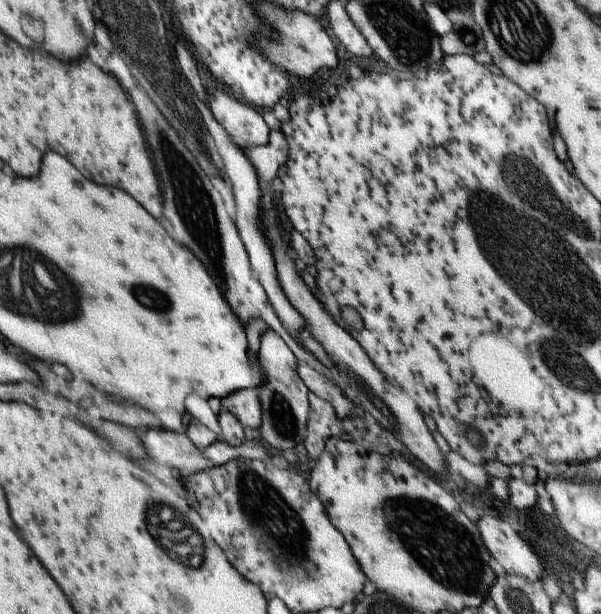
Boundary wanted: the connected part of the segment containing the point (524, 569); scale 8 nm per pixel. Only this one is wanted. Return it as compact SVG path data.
M484 515L480 517L480 533L488 551L508 574L525 577L533 584L542 584L542 565L536 553L524 543L524 539L510 527L510 524Z

